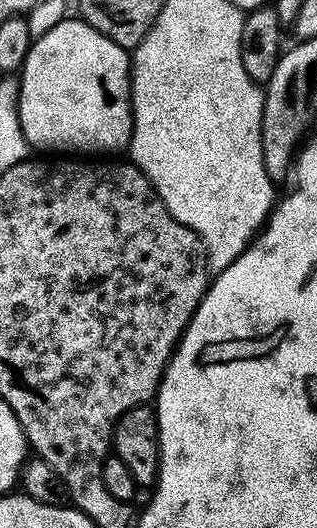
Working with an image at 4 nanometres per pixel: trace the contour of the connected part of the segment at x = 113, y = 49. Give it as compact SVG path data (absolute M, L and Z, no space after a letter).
M68 16L62 22L38 35L32 41L31 50L27 53L27 59L23 61L21 71L23 80L17 84L19 91L19 123L23 129L23 135L28 147L39 150L52 150L55 156L119 156L131 145L131 129L135 127L135 119L131 117L131 58L128 51L119 47L113 40L106 38L97 28L84 22L82 17Z

